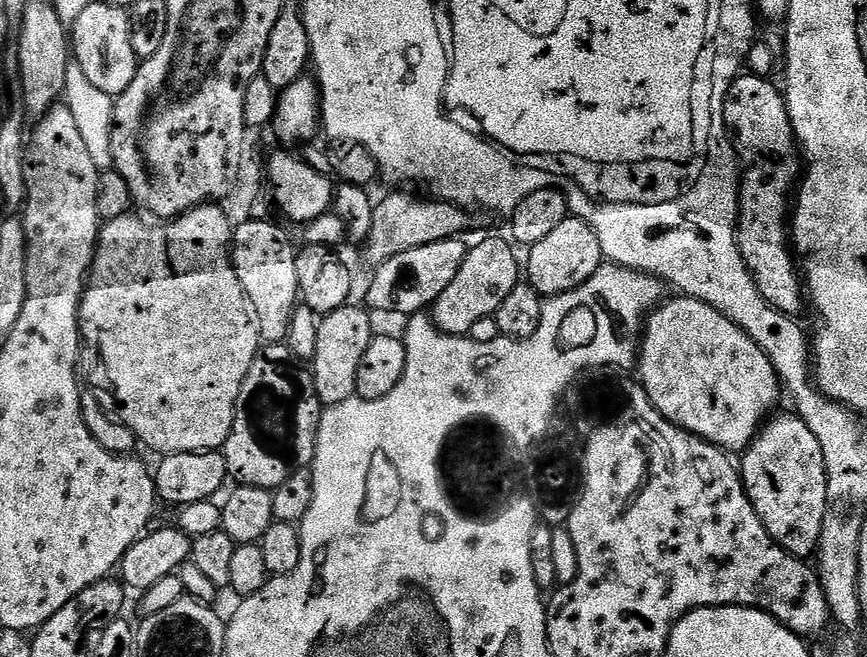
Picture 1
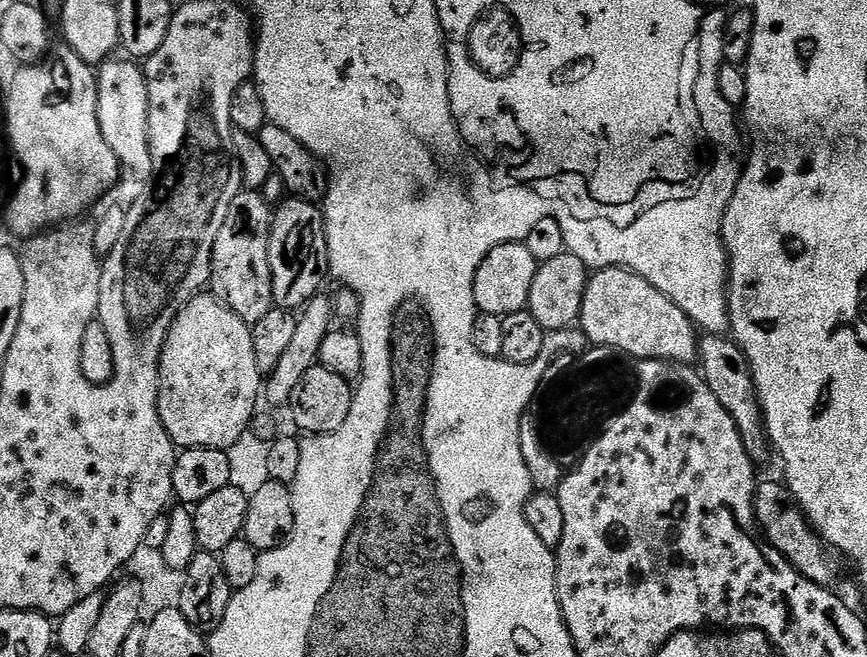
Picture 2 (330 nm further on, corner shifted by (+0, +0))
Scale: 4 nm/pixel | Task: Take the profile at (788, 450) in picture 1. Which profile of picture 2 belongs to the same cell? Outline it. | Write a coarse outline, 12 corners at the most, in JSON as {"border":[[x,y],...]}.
{"border":[[701,335],[698,364],[734,418],[748,457],[770,456],[764,413],[742,349]]}

